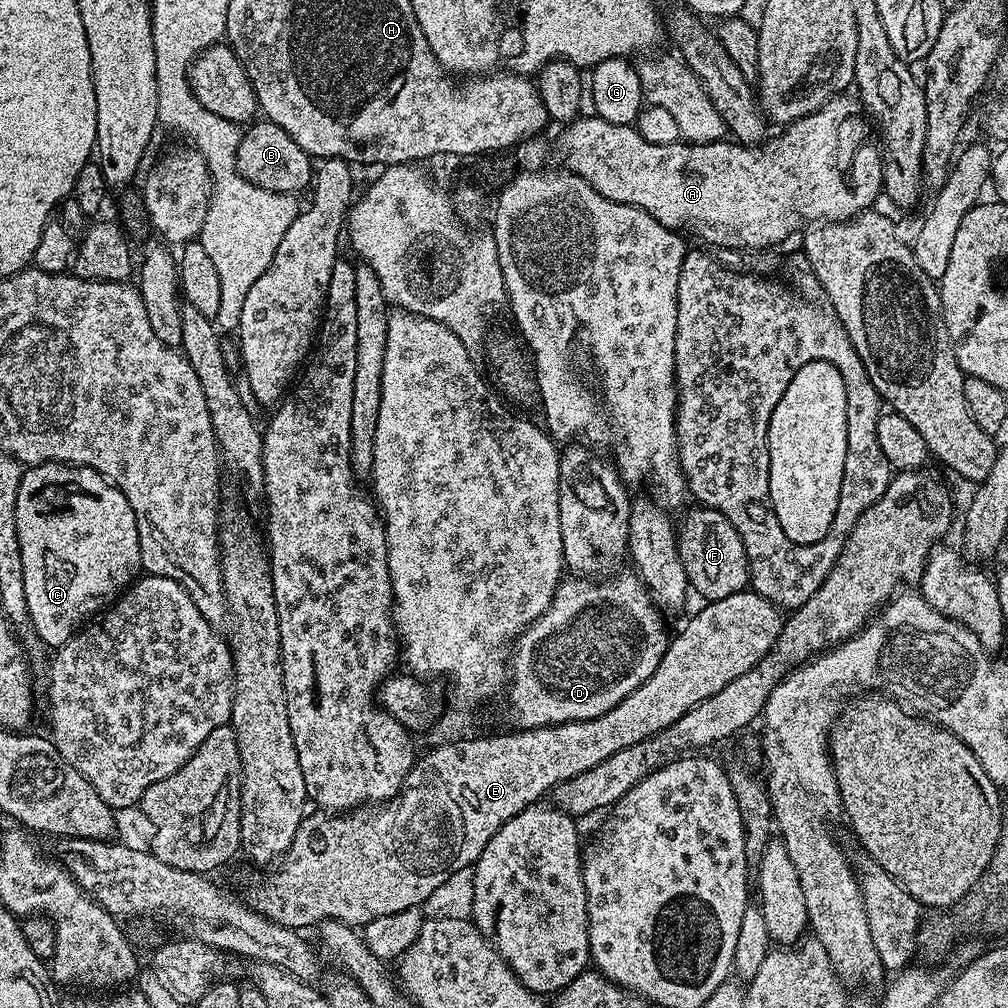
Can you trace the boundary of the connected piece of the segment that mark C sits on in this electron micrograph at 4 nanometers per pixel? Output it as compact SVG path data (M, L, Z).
M42 463L25 469L15 511L29 623L50 648L65 644L96 613L109 605L141 571L137 518L125 495L93 468Z

